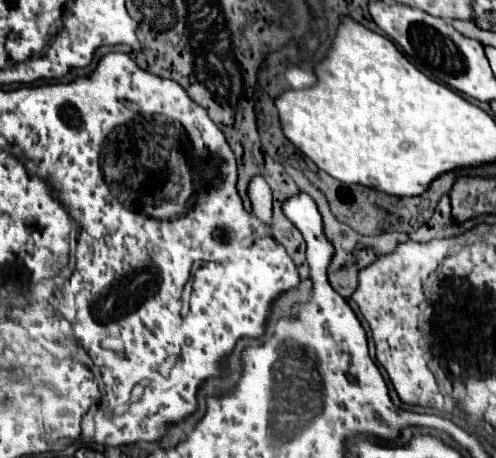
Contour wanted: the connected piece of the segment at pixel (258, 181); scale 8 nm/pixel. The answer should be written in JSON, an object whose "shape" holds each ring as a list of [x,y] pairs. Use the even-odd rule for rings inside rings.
{"shape":[[[253,177],[249,185],[249,199],[253,203],[253,213],[265,223],[273,223],[273,193],[263,177]]]}

